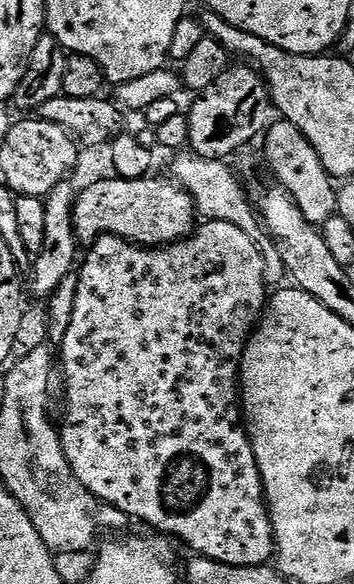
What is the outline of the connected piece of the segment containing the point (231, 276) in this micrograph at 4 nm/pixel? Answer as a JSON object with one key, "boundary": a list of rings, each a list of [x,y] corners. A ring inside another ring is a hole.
{"boundary":[[[204,219],[191,235],[175,244],[144,246],[119,236],[100,236],[86,252],[77,268],[79,281],[77,298],[73,302],[73,322],[69,322],[69,331],[61,345],[61,388],[63,392],[67,391],[67,409],[63,412],[63,424],[58,431],[65,458],[73,474],[99,501],[112,504],[124,511],[132,521],[140,520],[151,527],[148,529],[170,536],[180,545],[188,544],[192,553],[238,568],[268,563],[275,554],[275,535],[271,515],[267,513],[267,497],[263,495],[263,479],[241,415],[239,386],[239,363],[247,345],[247,337],[255,331],[269,299],[266,264],[262,260],[261,250],[248,234],[232,222]]]}

